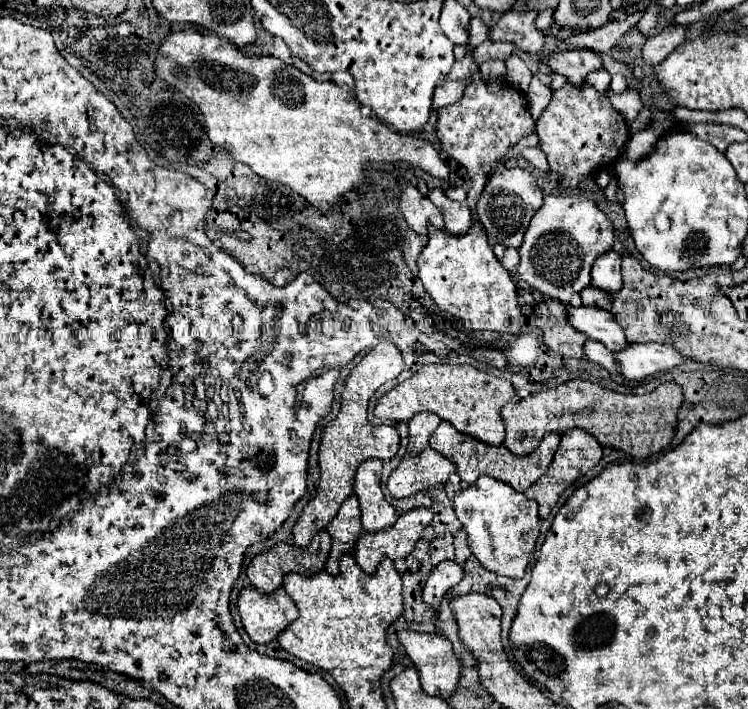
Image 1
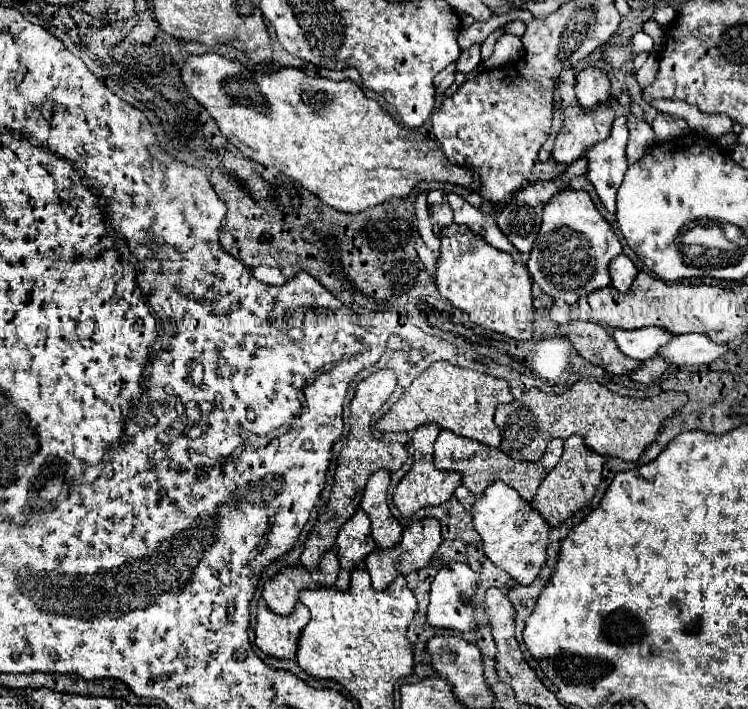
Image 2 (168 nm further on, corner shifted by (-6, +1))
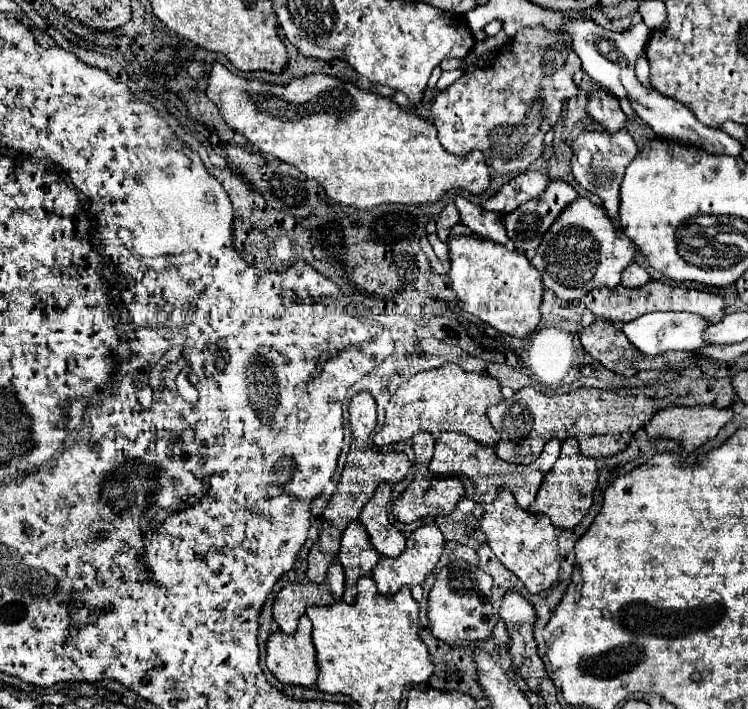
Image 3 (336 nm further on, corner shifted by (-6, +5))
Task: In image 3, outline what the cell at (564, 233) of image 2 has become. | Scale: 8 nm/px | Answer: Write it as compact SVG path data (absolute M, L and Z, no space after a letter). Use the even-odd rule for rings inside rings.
M577 197L563 209L557 221L545 233L531 265L541 273L543 287L551 289L561 301L575 301L597 287L615 287L621 281L621 271L633 263L635 245L587 197Z

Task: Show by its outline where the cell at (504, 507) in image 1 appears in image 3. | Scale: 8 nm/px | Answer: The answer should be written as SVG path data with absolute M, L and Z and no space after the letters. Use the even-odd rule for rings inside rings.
M499 489L495 501L479 519L481 531L487 535L487 545L499 557L499 561L513 571L531 593L541 593L553 585L559 571L559 529L543 515L533 515L521 509L507 489Z

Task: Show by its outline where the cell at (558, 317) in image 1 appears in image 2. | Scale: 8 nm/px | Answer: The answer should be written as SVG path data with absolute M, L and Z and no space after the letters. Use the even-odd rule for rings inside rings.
M573 321L559 327L559 331L573 343L573 347L583 359L603 367L613 375L629 375L631 371L637 371L641 367L641 361L637 363L635 359L619 353L619 347L615 345L611 333L597 323Z

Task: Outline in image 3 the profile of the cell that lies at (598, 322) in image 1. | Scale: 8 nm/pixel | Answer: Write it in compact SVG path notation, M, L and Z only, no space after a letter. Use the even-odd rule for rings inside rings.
M647 313L643 317L637 317L631 323L625 323L621 331L627 335L631 345L643 355L663 355L667 351L693 351L703 347L701 333L707 327L707 323L701 317L695 317L693 313Z

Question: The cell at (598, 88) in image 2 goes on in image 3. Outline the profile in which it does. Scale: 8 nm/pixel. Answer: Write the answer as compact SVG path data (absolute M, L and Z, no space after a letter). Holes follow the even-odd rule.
M593 89L587 95L587 113L593 121L601 123L607 131L619 131L625 127L625 113L619 107L619 99L605 89Z

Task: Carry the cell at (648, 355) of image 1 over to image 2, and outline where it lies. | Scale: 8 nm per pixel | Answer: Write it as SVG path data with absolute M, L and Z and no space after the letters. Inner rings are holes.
M689 333L677 335L659 355L673 365L709 365L729 351L729 343L715 343L707 335Z

